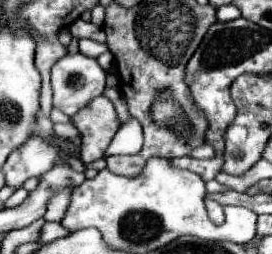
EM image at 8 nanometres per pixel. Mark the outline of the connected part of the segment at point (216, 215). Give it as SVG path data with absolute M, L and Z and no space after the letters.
M206 198L205 207L208 212L209 219L211 219L211 221L213 221L215 225L221 225L221 223L225 221L223 207L220 204L218 204L218 202Z

